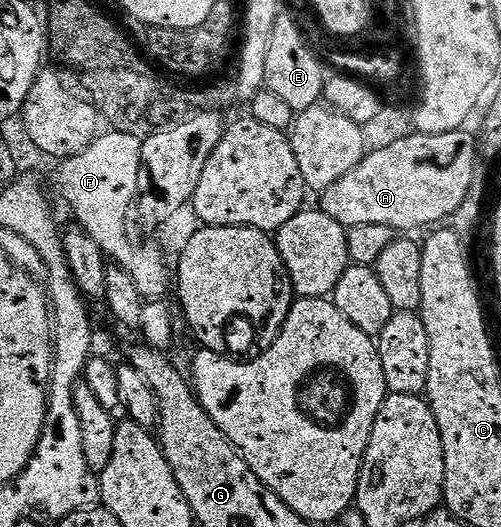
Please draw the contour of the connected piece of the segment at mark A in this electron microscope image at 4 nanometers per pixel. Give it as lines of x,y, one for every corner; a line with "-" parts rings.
468,131
429,137
424,133
416,133
406,139
399,139
398,143
393,143
382,151
365,152
364,158
358,163
358,167
354,167
354,171
350,171
350,175
344,175
342,179
338,179
338,183
319,194
318,208
345,227
358,227
361,223
382,223
382,227
400,231
420,229
423,225
439,226
447,222
469,196
476,153
478,157
477,138
475,141

